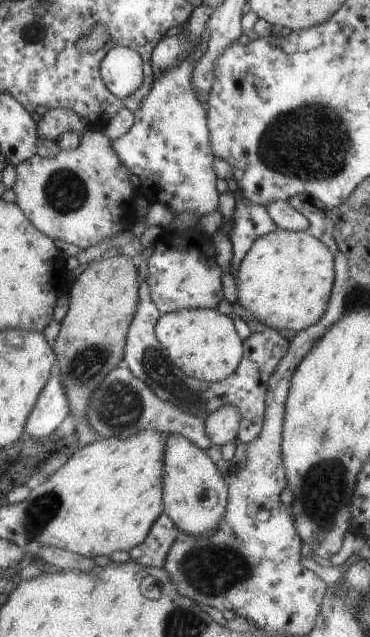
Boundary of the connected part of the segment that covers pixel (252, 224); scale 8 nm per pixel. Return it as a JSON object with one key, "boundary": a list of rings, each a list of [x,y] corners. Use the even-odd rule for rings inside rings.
{"boundary":[[[241,198],[235,202],[229,229],[226,231],[231,244],[231,261],[229,271],[235,277],[238,265],[257,239],[257,236],[264,236],[276,230],[273,220],[267,215],[267,210],[263,205],[254,204],[247,198]]]}

